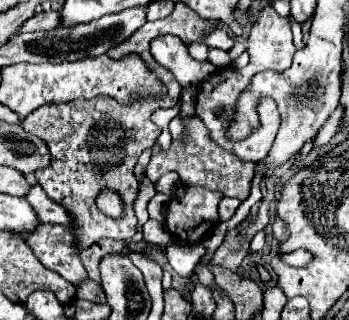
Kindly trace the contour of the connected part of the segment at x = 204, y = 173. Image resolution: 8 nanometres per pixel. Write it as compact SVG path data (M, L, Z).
M188 86L184 96L182 96L182 108L180 108L180 112L184 116L184 122L188 124L186 140L184 142L172 142L168 152L162 152L160 148L154 146L152 148L152 160L146 168L146 174L150 174L152 182L158 182L162 174L166 174L170 170L176 170L184 184L204 186L206 190L216 190L224 196L234 196L238 200L246 200L248 194L250 194L250 182L254 178L254 162L244 162L244 160L236 158L232 152L226 152L218 144L214 144L208 138L208 130L200 122L194 106L196 106L196 96L192 94L192 90Z

